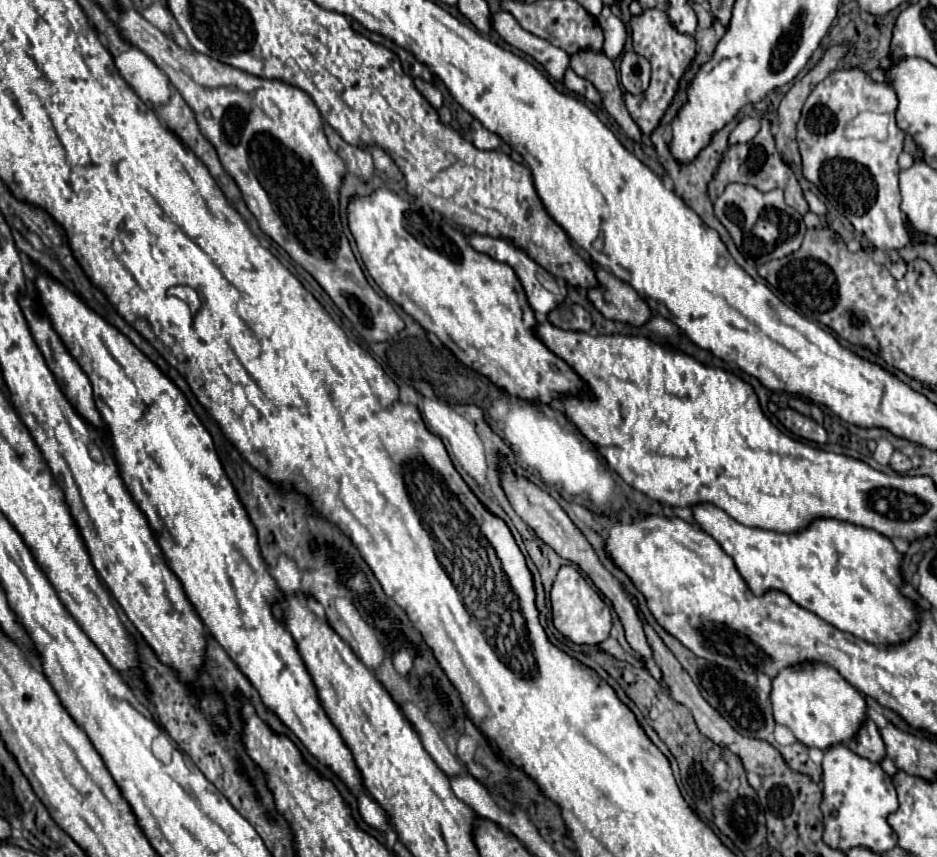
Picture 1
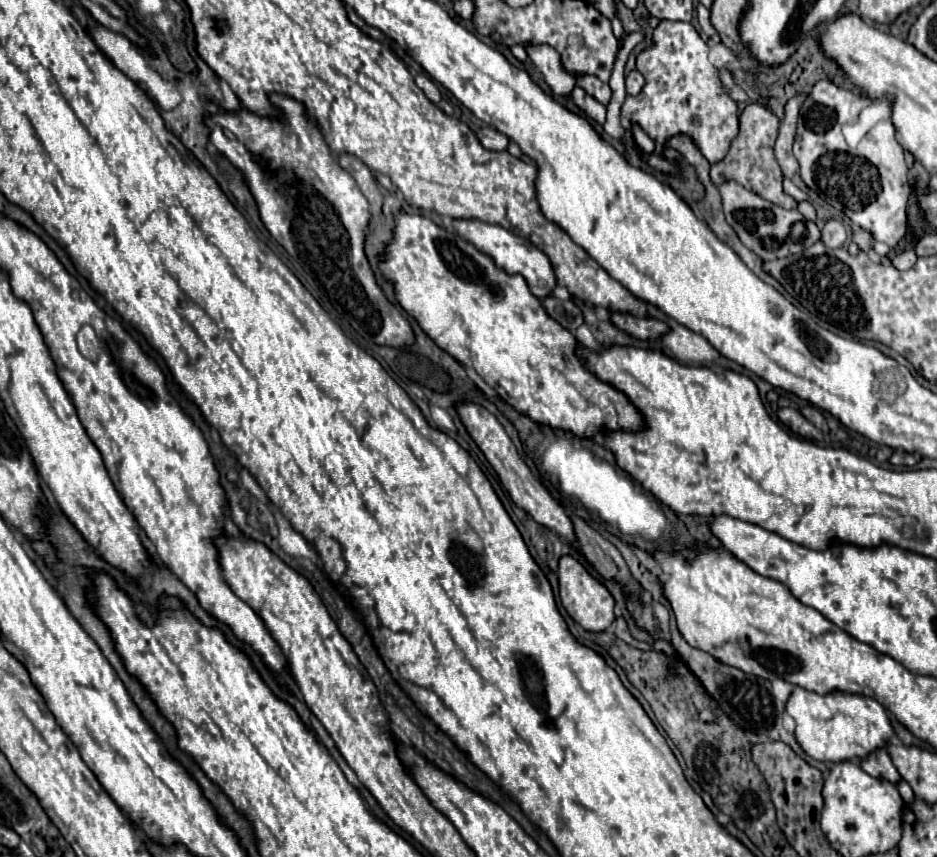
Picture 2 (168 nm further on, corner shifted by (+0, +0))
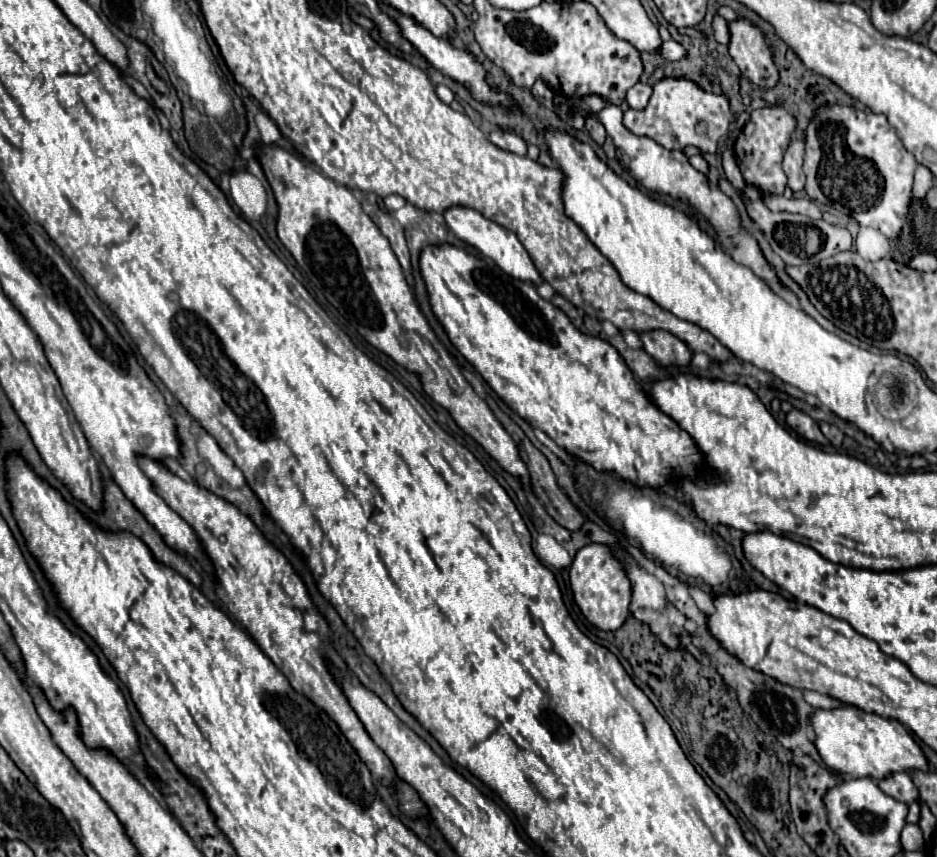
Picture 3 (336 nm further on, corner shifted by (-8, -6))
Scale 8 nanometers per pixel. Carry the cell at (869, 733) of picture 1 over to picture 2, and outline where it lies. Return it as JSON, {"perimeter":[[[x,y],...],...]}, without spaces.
{"perimeter":[[[884,748],[870,752],[866,758],[860,760],[860,766],[862,766],[862,770],[866,770],[874,778],[882,778],[882,780],[888,780],[892,784],[898,784],[898,780],[900,780],[900,774],[894,768],[894,764]]]}

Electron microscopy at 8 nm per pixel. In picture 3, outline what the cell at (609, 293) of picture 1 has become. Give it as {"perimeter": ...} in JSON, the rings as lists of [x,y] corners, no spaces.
{"perimeter":[[[666,330],[642,332],[644,350],[656,360],[660,368],[666,366],[688,366],[692,360],[692,350],[674,334]]]}

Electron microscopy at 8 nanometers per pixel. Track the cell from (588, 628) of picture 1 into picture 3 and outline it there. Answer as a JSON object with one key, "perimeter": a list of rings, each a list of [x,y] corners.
{"perimeter":[[[588,544],[576,552],[570,566],[570,584],[574,600],[580,606],[582,614],[600,630],[618,630],[628,618],[632,584],[628,580],[626,566],[606,544]]]}

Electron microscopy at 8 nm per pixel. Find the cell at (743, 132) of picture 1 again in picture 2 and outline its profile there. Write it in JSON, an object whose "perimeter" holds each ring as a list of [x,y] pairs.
{"perimeter":[[[662,20],[654,28],[652,44],[636,56],[636,68],[646,78],[646,86],[638,96],[626,96],[626,102],[622,104],[622,118],[638,124],[656,142],[658,148],[662,148],[664,142],[674,134],[688,134],[698,144],[700,152],[710,164],[720,162],[728,154],[730,142],[738,136],[740,114],[736,102],[726,96],[718,80],[718,72],[708,60],[708,44],[700,38],[696,28],[690,22]]]}

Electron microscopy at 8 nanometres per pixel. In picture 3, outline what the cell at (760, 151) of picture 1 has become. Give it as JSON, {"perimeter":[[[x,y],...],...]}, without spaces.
{"perimeter":[[[784,106],[758,108],[750,112],[750,120],[744,124],[740,136],[734,142],[736,164],[742,170],[746,184],[752,184],[762,192],[772,192],[772,194],[784,192],[786,174],[782,170],[782,154],[786,152],[794,130],[796,130],[796,118]]]}

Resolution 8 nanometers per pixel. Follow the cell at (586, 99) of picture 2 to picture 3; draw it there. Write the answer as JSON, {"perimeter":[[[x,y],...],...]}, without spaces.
{"perimeter":[[[590,110],[590,116],[586,118],[586,130],[588,130],[588,134],[590,134],[590,138],[596,142],[596,144],[604,144],[604,140],[606,140],[606,130],[604,130],[604,126],[594,118],[594,112]]]}

